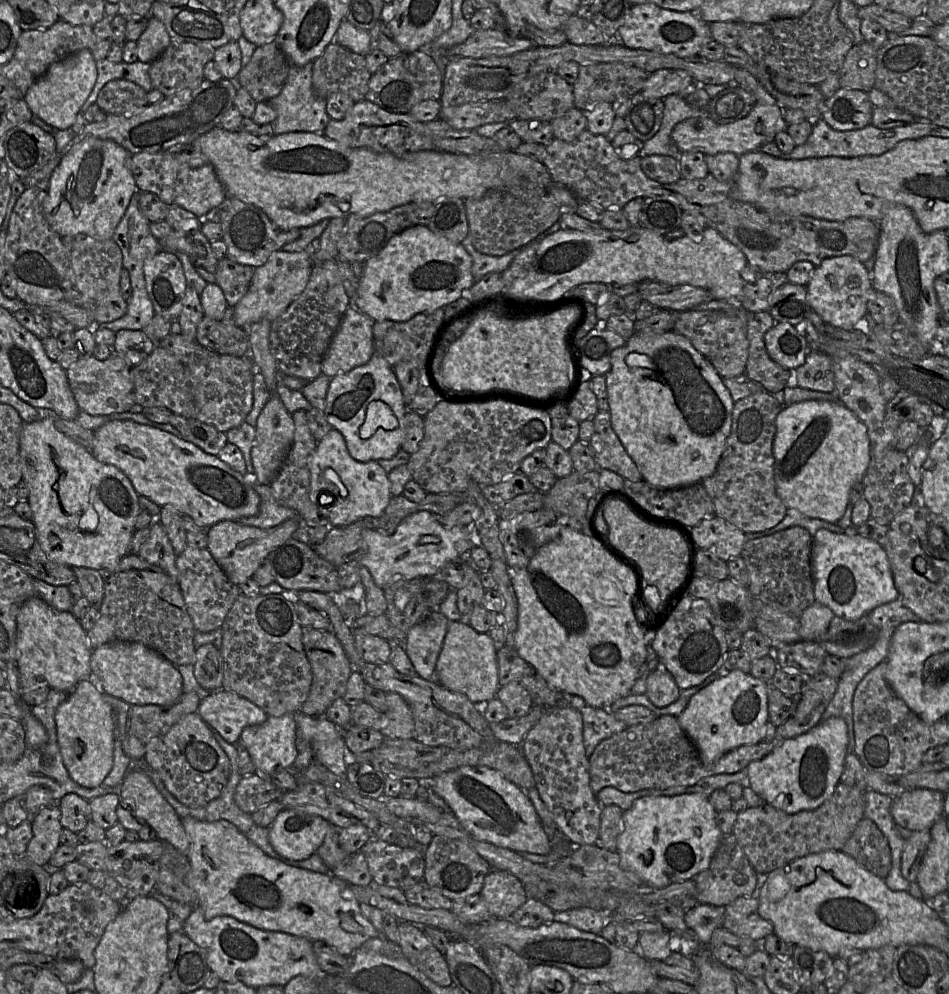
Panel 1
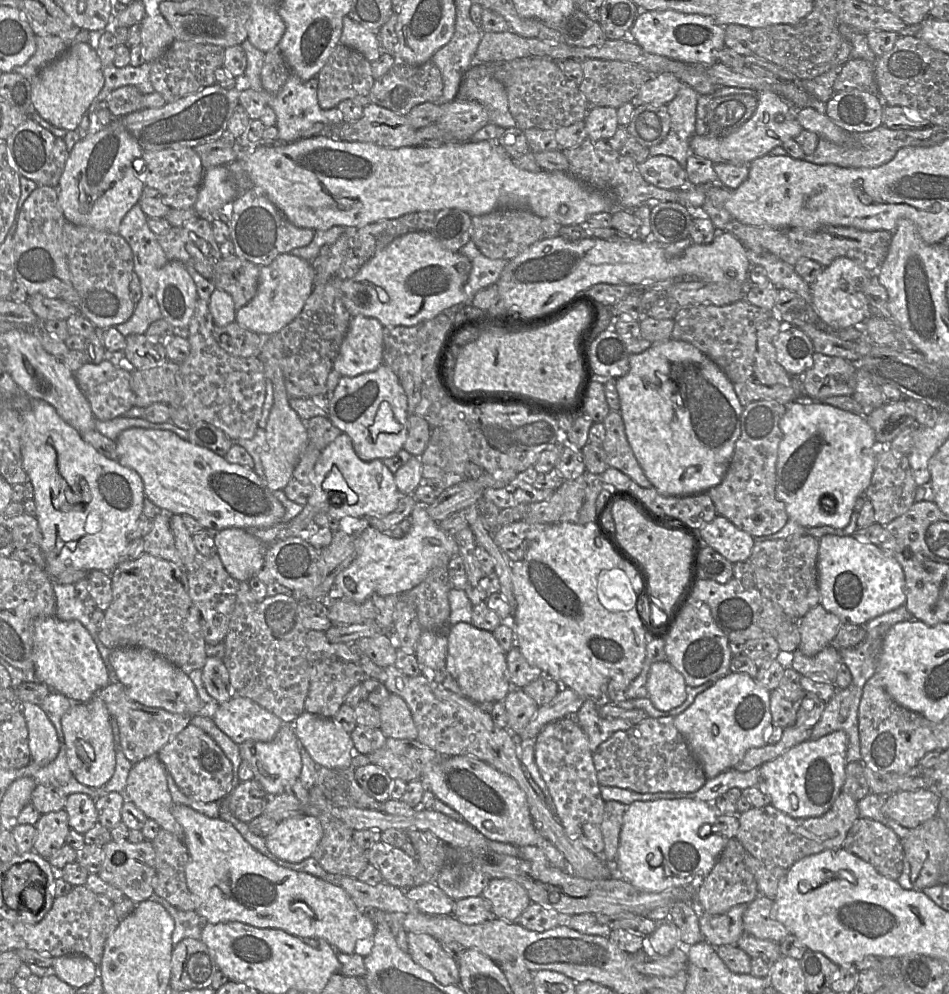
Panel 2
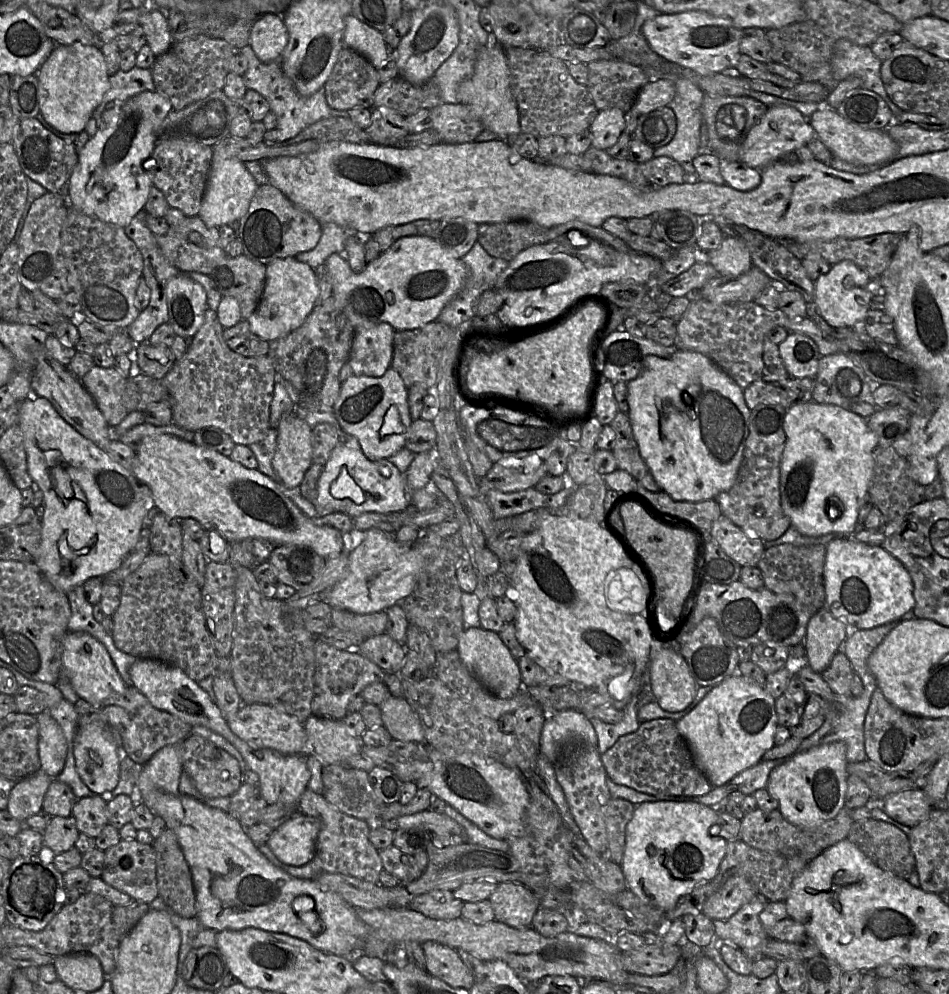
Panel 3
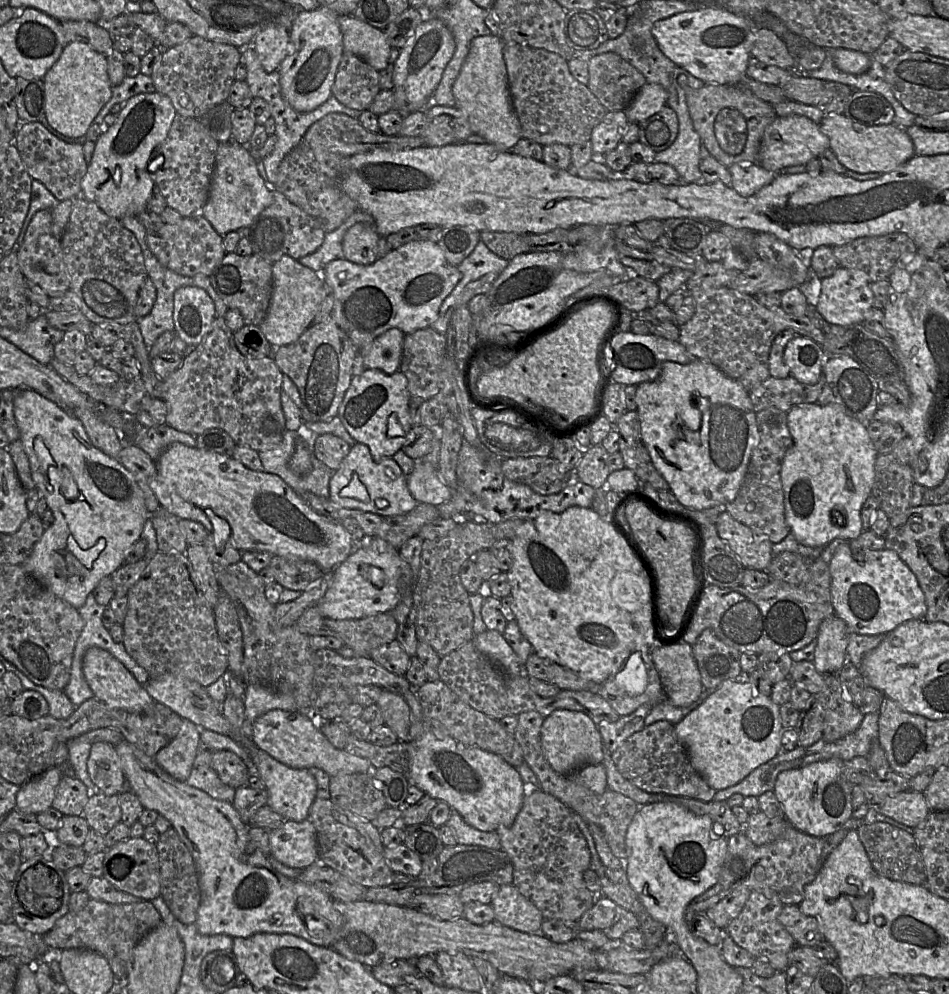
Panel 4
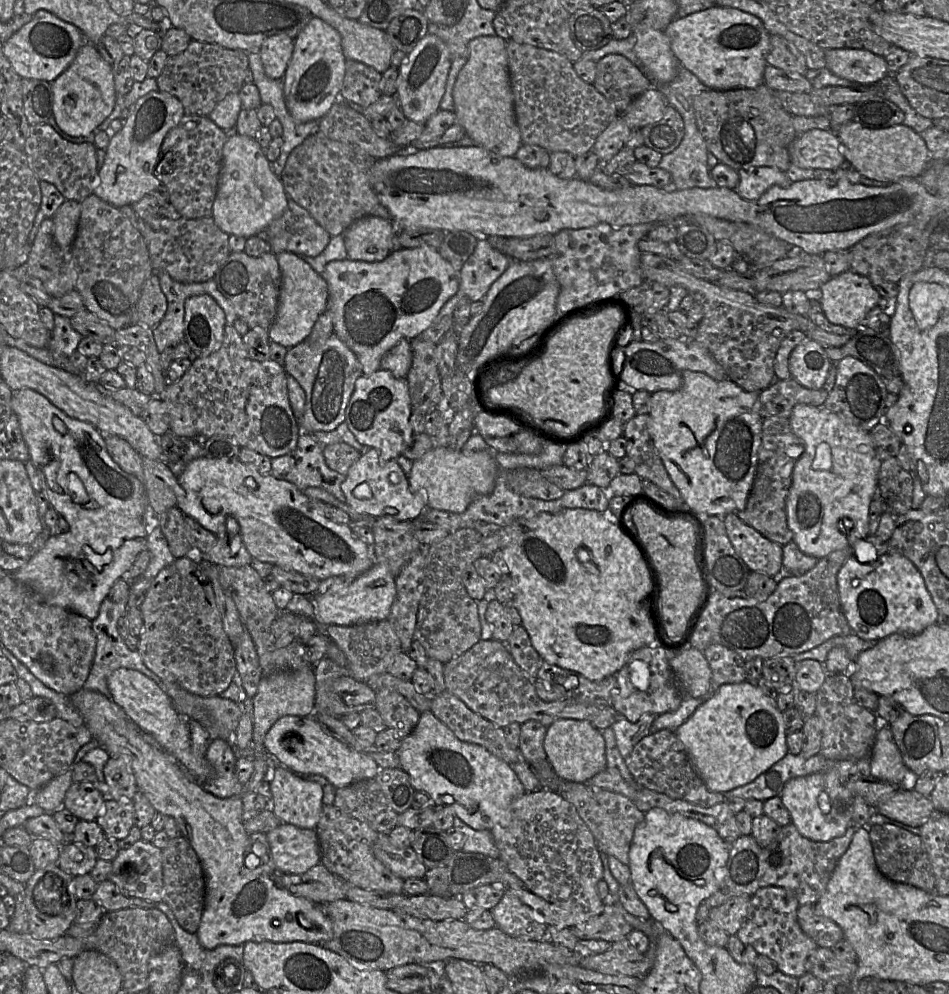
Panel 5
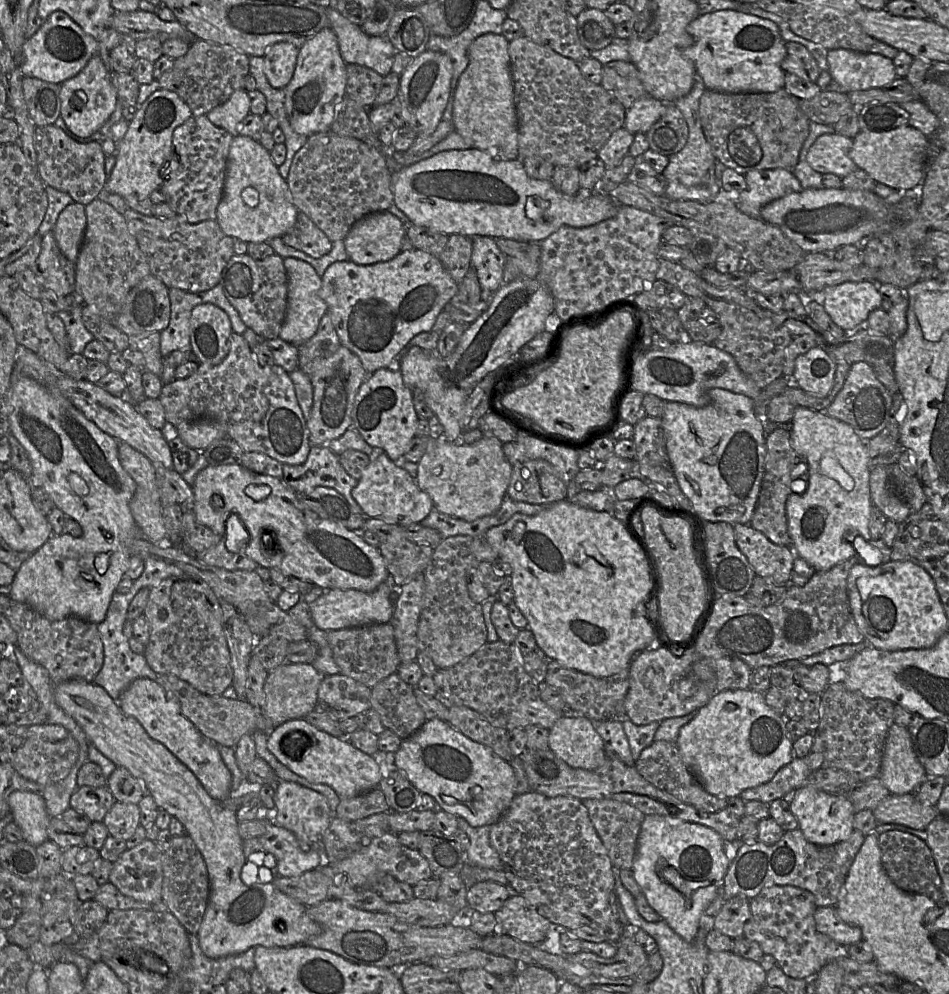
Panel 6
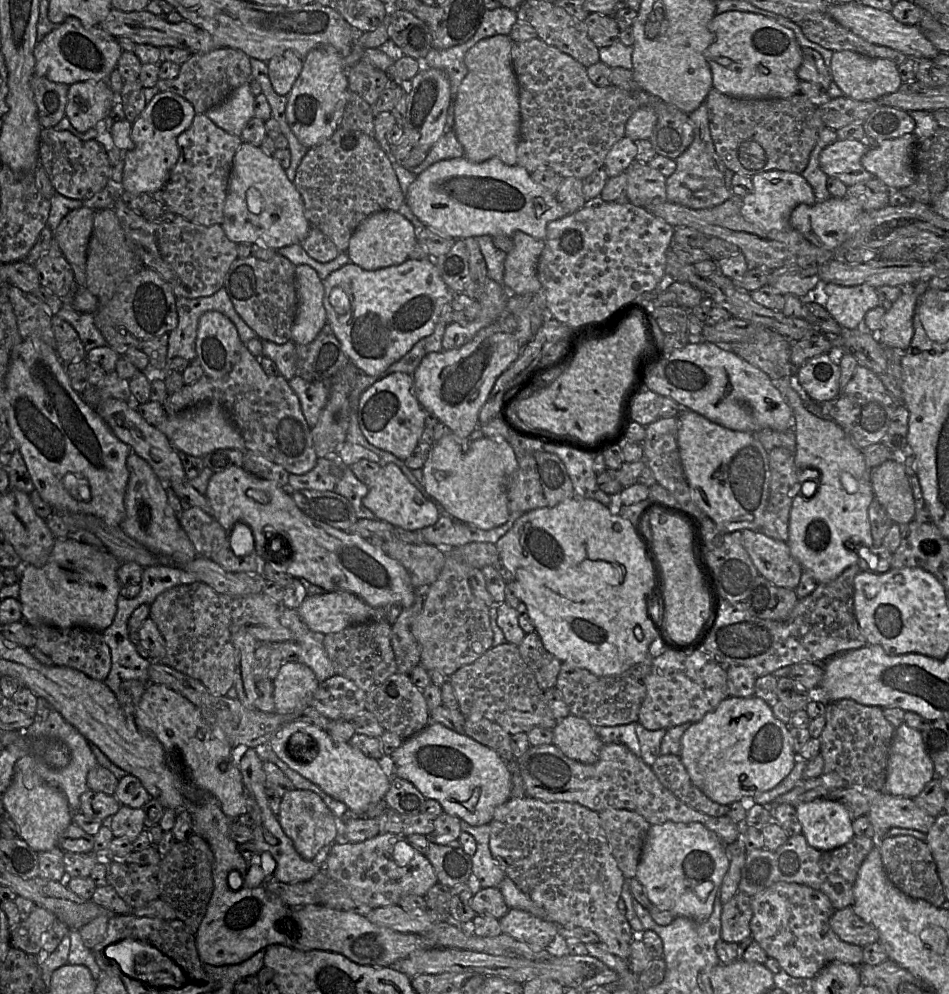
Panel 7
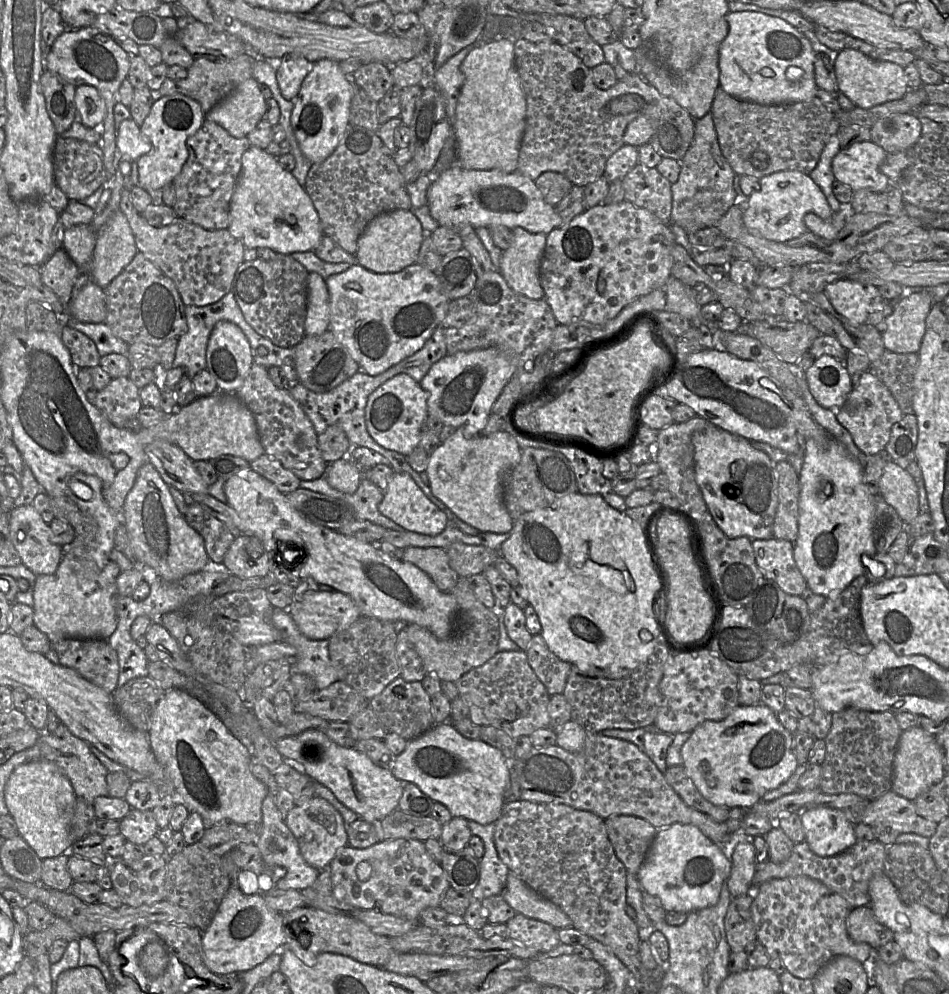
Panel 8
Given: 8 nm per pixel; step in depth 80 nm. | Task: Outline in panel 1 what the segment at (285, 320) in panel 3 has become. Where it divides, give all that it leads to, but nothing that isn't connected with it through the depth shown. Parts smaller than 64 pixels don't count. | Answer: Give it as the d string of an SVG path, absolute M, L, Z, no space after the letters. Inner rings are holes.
M305 251L273 252L267 262L254 268L250 287L240 302L233 308L234 324L240 328L267 319L270 322L278 318L288 306L304 291L312 270L312 258Z

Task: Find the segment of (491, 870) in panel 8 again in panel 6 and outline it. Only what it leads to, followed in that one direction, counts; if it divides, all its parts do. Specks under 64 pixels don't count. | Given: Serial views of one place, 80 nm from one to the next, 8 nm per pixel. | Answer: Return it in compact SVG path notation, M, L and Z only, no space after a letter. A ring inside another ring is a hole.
M457 817L458 828L464 831L470 845L466 850L468 864L483 868L503 870L503 863L490 842L491 826L472 827L465 819Z

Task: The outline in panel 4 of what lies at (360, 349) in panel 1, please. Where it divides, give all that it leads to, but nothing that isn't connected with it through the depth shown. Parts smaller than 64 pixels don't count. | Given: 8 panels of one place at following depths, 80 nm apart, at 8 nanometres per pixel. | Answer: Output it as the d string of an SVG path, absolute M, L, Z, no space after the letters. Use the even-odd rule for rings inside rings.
M391 328L360 352L365 369L377 369L386 374L399 371L405 334Z

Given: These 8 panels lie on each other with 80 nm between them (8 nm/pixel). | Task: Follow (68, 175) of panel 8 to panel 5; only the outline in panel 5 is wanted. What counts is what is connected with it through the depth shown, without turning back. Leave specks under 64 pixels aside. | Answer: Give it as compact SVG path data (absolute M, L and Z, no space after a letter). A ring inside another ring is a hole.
M38 124L29 127L28 136L23 138L22 150L38 179L53 184L66 200L81 203L94 194L99 184L99 167L93 143L71 143L63 139L50 125Z

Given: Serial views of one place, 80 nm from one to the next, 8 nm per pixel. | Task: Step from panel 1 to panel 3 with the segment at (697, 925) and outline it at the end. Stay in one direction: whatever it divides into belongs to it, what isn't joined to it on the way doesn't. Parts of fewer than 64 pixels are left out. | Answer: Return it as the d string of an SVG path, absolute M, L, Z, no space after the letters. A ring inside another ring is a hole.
M757 894L729 919L713 921L716 938L733 944L751 960L764 957L764 947L770 938L759 915L768 902L764 896Z

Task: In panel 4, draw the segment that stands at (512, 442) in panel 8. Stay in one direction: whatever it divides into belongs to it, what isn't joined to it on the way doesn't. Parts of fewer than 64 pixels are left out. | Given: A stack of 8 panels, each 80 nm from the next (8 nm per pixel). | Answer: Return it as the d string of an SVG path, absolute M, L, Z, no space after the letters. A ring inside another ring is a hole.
M416 462L414 470L407 477L409 491L419 504L436 507L449 502L451 489L439 477L437 468L427 462Z

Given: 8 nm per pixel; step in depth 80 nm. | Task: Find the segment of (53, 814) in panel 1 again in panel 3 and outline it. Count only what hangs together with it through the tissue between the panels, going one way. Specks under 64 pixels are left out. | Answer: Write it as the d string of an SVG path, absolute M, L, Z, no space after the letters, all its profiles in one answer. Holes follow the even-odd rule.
M53 816L42 832L43 844L54 854L58 854L75 847L79 834L72 816Z

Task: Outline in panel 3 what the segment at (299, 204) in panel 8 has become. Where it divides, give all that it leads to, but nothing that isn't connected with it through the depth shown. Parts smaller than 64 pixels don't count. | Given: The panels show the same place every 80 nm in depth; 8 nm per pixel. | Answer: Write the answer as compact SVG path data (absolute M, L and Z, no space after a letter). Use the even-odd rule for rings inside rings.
M214 153L198 217L211 228L233 225L246 214L258 187L244 162L235 158L224 159Z

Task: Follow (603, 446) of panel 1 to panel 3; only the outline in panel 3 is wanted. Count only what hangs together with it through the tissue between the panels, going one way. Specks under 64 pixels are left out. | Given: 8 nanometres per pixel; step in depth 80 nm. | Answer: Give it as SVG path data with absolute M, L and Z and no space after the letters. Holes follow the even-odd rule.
M619 411L610 423L610 427L615 432L612 453L616 459L618 469L629 473L649 491L661 490L640 455L628 413Z

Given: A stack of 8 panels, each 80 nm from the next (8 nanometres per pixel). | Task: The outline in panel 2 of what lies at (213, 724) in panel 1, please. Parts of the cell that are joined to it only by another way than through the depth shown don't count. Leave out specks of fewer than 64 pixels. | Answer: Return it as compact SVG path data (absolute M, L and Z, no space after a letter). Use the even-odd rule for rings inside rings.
M233 696L212 711L212 720L233 742L270 742L284 724L280 718L255 701Z

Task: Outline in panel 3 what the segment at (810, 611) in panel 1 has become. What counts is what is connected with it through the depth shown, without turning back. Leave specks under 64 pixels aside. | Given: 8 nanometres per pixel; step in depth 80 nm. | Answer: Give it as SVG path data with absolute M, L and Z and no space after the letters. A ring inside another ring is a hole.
M825 607L809 620L804 639L806 658L810 667L822 673L850 634L850 627L832 615Z

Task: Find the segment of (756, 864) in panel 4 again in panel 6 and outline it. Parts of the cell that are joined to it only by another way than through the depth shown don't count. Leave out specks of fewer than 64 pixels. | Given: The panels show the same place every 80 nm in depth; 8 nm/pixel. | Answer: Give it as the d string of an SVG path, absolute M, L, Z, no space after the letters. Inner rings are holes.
M799 828L786 831L783 837L775 844L768 846L760 841L753 844L739 843L733 849L735 855L731 860L724 876L720 894L726 901L735 896L743 896L750 899L755 898L764 888L771 886L794 886L809 891L815 898L818 907L834 907L844 887L849 869L860 850L865 835L854 830L851 836L842 842L829 846L819 846L808 842Z

